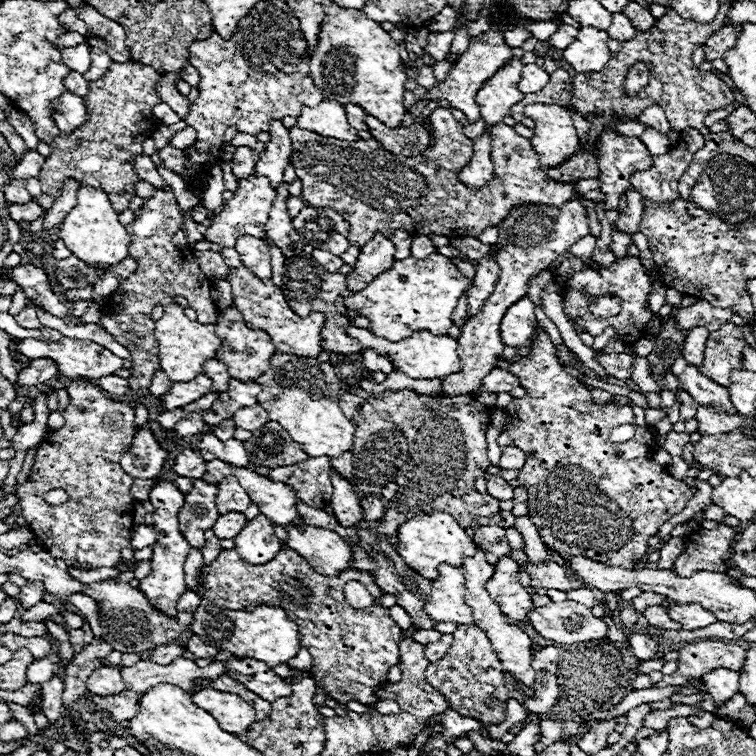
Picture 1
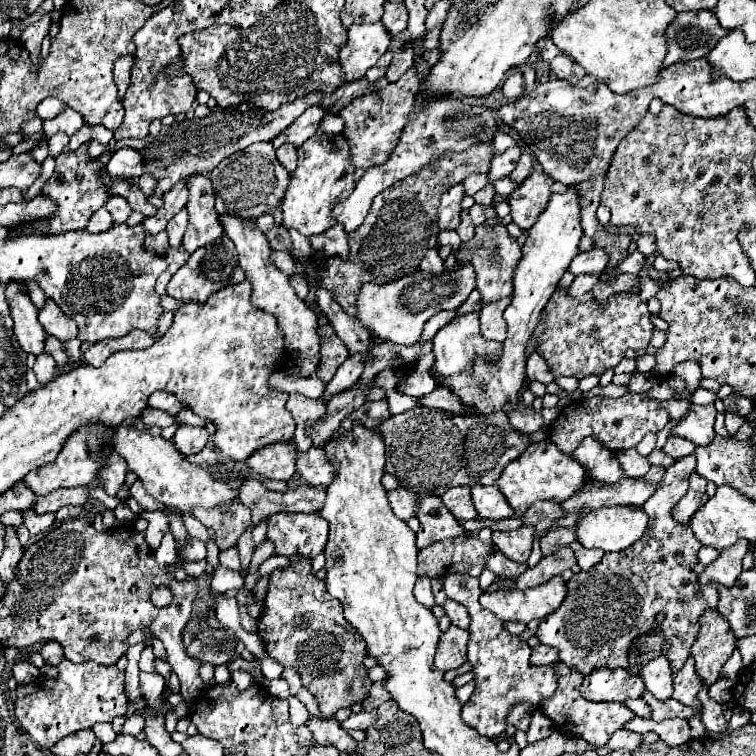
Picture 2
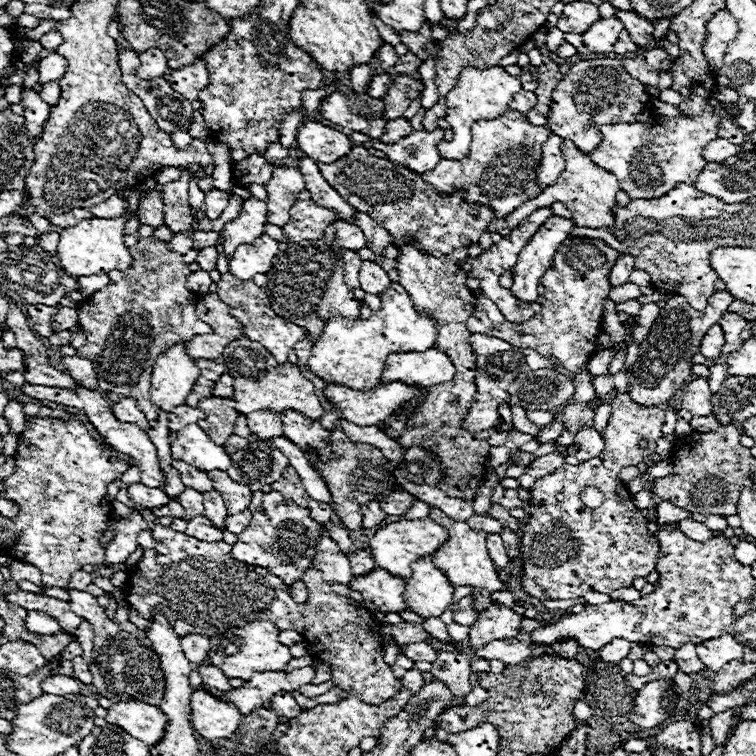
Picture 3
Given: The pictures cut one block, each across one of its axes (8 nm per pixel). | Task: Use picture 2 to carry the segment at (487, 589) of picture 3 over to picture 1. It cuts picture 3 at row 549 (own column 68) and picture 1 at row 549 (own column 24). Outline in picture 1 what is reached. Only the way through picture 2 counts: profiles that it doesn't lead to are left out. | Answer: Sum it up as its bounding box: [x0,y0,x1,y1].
[462,548,534,688]

